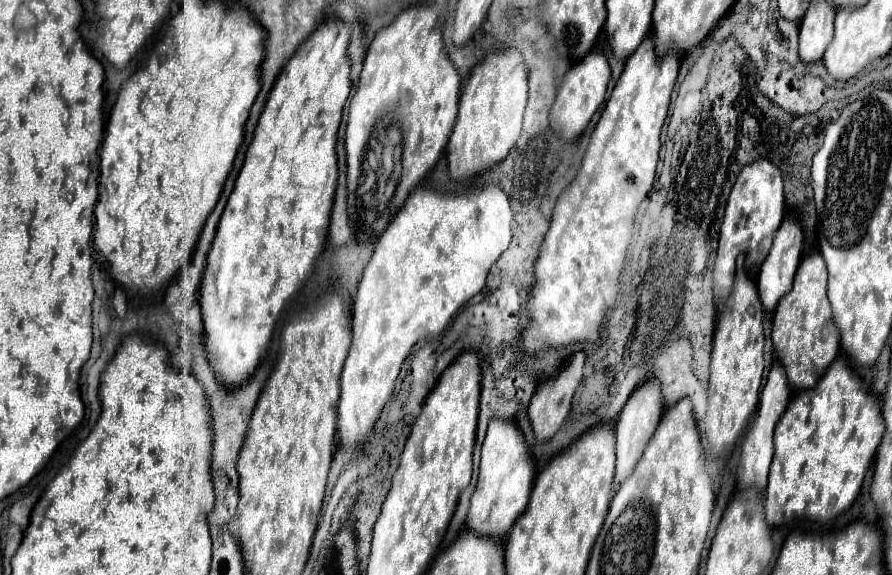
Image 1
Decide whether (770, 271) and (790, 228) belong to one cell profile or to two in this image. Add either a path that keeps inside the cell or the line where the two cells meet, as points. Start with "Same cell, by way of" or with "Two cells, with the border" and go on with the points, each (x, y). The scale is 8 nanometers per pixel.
Same cell, by way of (777, 256)

